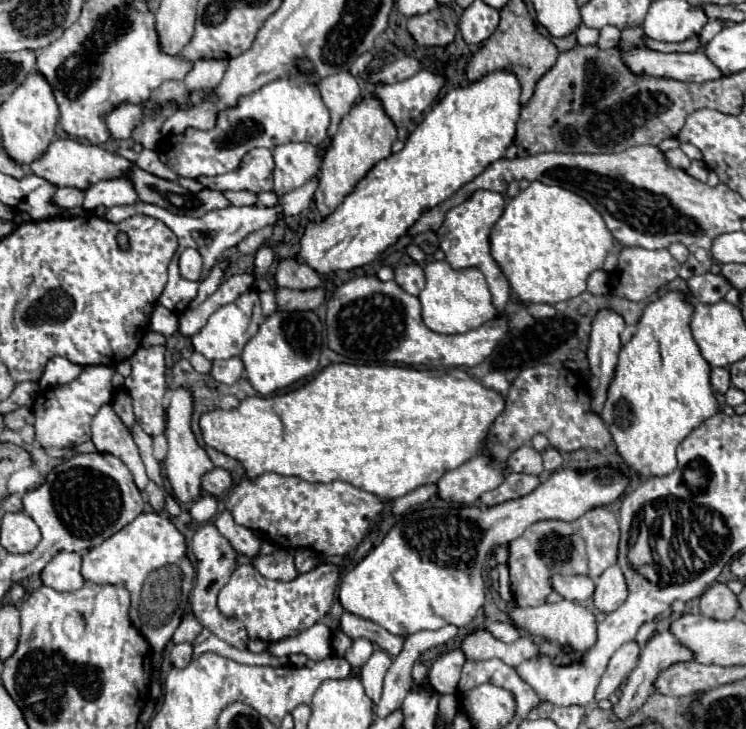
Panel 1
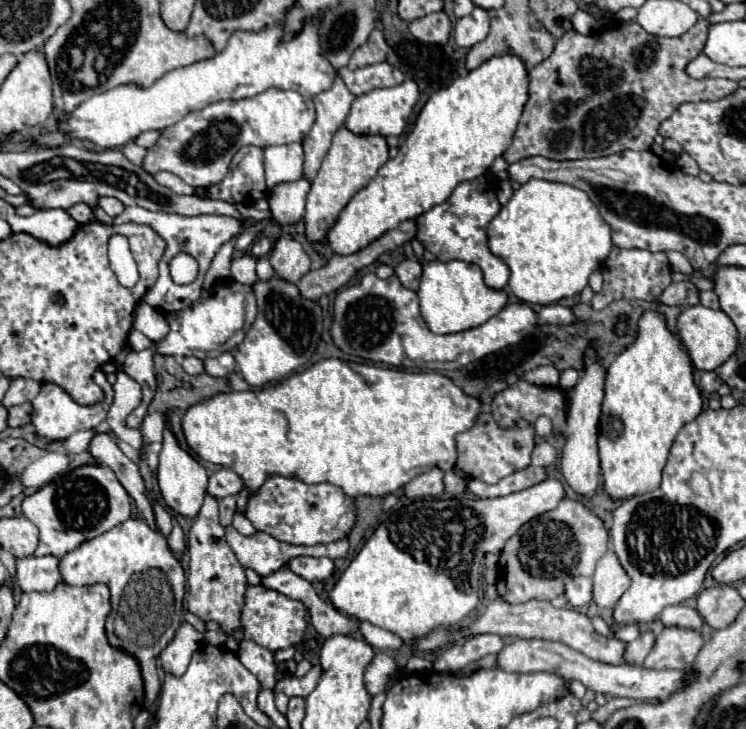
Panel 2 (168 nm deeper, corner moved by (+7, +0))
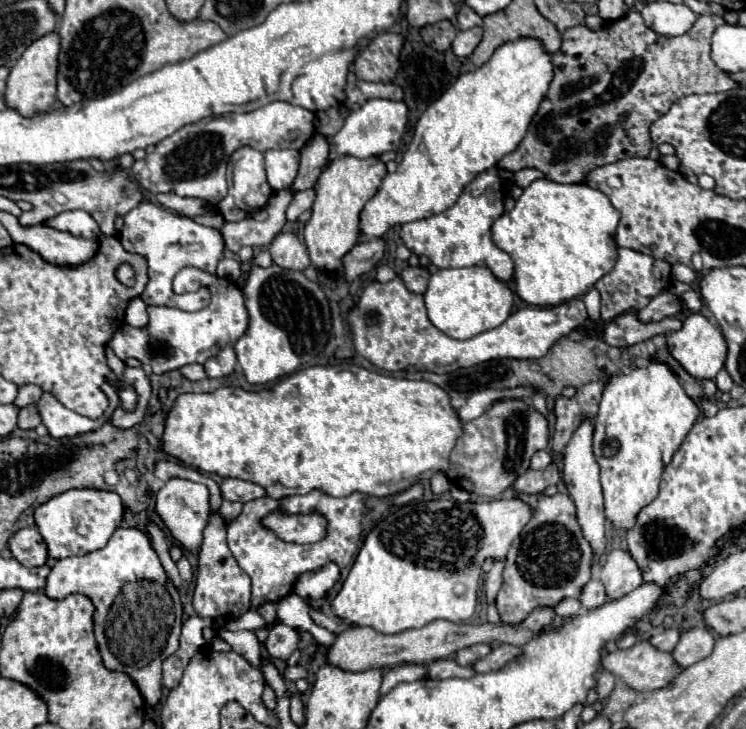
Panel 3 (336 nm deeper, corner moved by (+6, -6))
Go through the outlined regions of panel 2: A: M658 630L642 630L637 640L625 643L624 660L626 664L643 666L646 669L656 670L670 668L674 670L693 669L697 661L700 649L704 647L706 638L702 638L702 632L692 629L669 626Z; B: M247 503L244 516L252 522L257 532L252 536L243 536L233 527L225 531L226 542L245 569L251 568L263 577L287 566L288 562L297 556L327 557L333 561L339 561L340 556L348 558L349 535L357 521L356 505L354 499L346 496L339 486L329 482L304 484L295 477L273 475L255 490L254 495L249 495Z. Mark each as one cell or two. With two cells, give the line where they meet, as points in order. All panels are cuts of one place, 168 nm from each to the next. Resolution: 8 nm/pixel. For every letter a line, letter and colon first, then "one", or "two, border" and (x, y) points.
A: two, border (656, 630), (653, 645), (641, 665)
B: two, border (257, 531), (269, 533), (280, 541), (295, 545), (315, 545), (348, 539)

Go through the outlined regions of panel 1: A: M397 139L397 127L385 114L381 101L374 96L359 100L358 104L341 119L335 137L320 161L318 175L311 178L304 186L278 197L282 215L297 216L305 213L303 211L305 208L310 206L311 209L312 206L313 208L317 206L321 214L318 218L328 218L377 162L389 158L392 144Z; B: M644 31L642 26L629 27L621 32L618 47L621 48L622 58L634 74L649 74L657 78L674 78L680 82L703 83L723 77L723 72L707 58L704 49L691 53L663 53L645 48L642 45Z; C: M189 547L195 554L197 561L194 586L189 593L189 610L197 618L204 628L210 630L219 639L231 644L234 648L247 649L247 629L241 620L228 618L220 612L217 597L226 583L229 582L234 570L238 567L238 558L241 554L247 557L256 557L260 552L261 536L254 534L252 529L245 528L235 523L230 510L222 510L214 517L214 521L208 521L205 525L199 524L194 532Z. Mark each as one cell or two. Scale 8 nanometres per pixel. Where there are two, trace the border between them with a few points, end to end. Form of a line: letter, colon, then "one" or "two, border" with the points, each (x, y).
A: two, border (319, 174), (319, 183), (313, 192), (313, 205)
B: one
C: two, border (214, 521), (218, 531), (239, 555)

